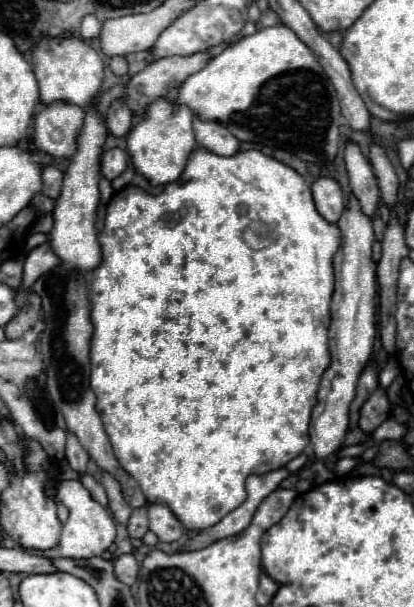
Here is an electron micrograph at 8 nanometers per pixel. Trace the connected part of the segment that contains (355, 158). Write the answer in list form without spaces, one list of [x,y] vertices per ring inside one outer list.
[[[348,140],[346,148],[344,148],[344,164],[346,164],[346,172],[350,176],[350,188],[352,188],[354,196],[360,200],[362,212],[372,216],[376,210],[376,204],[380,200],[380,190],[378,190],[370,162],[362,154],[360,146],[352,140]]]

